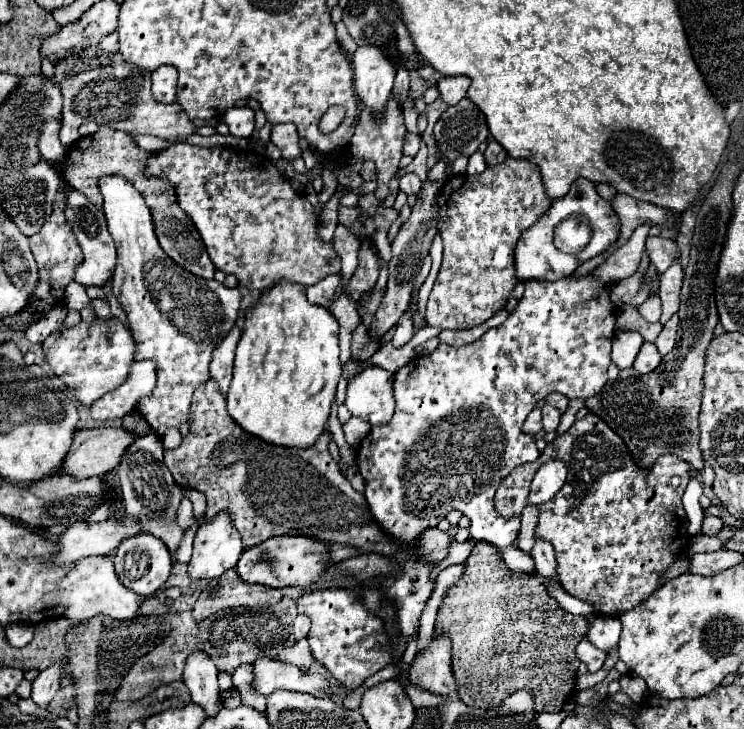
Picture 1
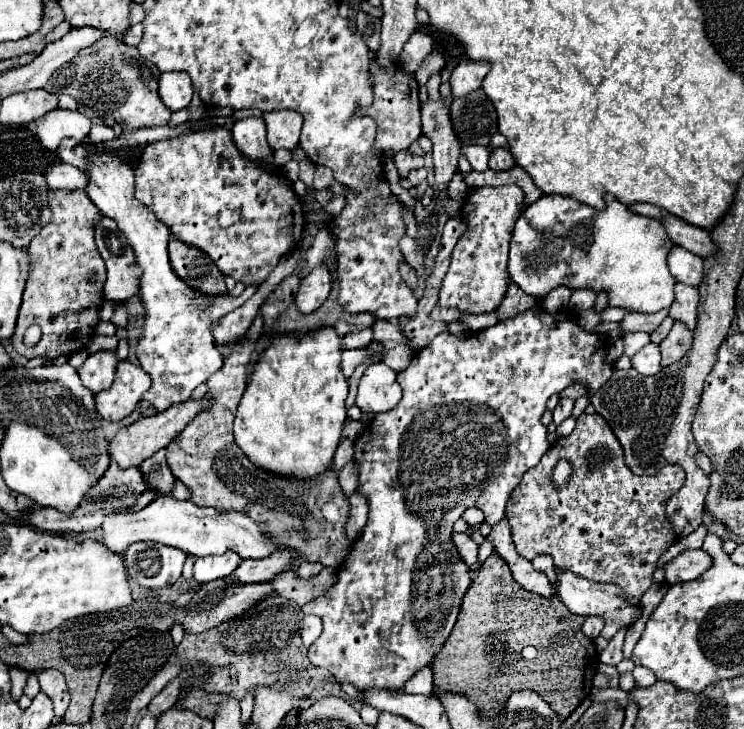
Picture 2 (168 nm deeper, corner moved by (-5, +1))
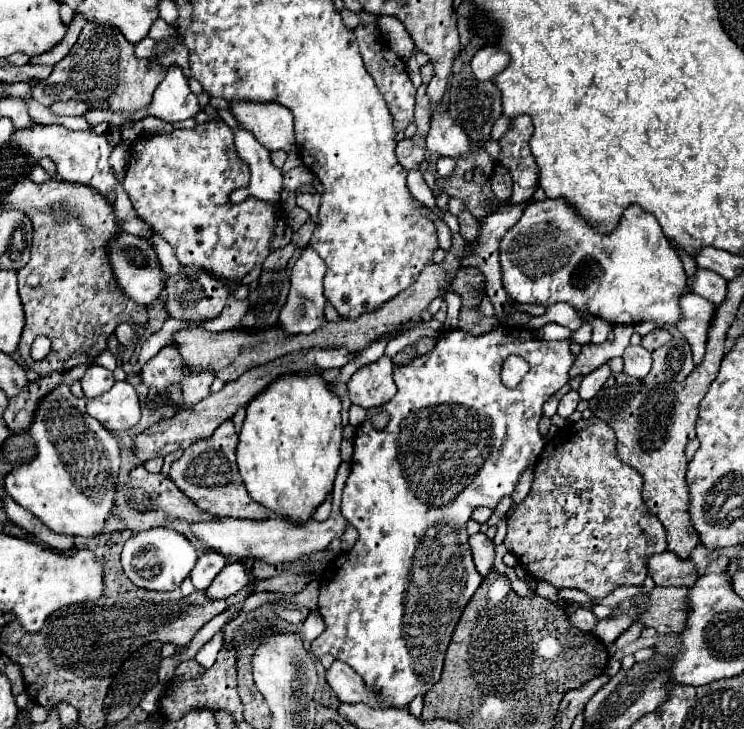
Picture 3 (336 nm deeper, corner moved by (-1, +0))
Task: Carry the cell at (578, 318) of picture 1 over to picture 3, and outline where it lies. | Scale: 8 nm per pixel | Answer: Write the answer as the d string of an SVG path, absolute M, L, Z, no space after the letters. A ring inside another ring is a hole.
M495 328L495 330L491 330L487 334L481 334L481 336L467 336L463 330L453 330L453 332L447 332L447 334L441 334L433 352L429 352L425 356L417 356L407 366L395 366L393 368L393 380L397 384L397 394L389 402L379 406L379 410L385 408L389 412L389 416L391 416L387 428L385 430L375 430L371 426L371 418L373 418L373 414L377 414L375 408L367 410L365 422L357 428L355 452L353 452L353 460L351 460L353 468L351 468L351 474L349 474L349 478L345 482L345 488L343 488L341 512L347 518L347 522L357 528L359 540L353 546L353 550L339 554L329 564L329 568L323 572L321 594L319 594L319 612L321 612L323 620L325 620L325 632L311 642L311 652L315 656L331 654L337 660L347 662L363 678L363 682L367 682L367 686L373 692L379 694L379 698L381 698L381 702L385 706L405 708L405 706L411 704L411 700L417 694L427 694L433 688L433 684L439 682L441 670L443 670L443 658L445 658L447 646L451 642L451 634L453 634L453 630L455 630L455 626L457 626L457 622L461 618L463 608L467 606L467 602L471 600L471 596L479 588L479 586L471 586L471 584L475 584L471 580L475 580L479 576L477 570L475 570L475 564L473 562L453 562L455 542L457 544L459 542L467 542L465 526L471 520L473 510L481 508L481 506L497 506L503 496L511 496L511 492L515 490L515 486L519 482L521 472L529 464L533 464L537 460L537 456L541 454L543 444L545 444L541 434L539 434L539 430L537 430L537 424L539 424L539 420L543 416L543 404L545 404L545 400L549 396L553 396L569 380L567 372L569 372L571 364L575 362L575 356L569 352L569 340L545 342L545 340L537 340L531 334L531 338L527 342L523 332L525 332L525 328L519 328L519 330ZM511 354L519 354L531 366L531 370L523 376L523 380L513 390L507 388L501 382L501 366L503 366L505 358L511 356Z

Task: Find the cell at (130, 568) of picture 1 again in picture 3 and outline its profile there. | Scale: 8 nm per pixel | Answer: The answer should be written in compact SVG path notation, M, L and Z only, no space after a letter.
M153 528L147 532L139 532L129 538L121 552L121 564L127 578L145 590L167 592L181 586L181 582L189 576L189 570L197 562L197 550L193 544L179 532L169 528Z

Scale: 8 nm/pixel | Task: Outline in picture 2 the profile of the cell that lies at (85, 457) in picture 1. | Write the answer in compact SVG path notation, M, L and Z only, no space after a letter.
M199 399L199 401L185 401L181 405L173 405L171 409L163 411L163 413L157 413L153 417L141 417L137 419L135 423L123 427L117 431L117 435L113 439L107 441L107 451L109 451L109 457L111 461L115 461L121 469L127 469L127 467L139 467L147 457L151 457L153 453L157 453L159 449L167 447L175 435L179 435L183 431L183 427L203 409L207 407L207 399Z

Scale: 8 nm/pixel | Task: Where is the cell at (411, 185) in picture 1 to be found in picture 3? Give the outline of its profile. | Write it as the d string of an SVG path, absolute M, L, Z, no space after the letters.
M403 138L397 144L397 158L405 170L413 170L423 162L425 150L419 144L415 144L413 138Z

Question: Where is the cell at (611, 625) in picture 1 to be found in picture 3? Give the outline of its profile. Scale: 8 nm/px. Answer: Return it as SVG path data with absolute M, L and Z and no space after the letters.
M579 608L579 610L569 614L569 622L571 622L571 626L575 626L575 628L579 628L583 632L591 632L595 628L595 624L597 624L597 618L595 618L595 614L591 610Z

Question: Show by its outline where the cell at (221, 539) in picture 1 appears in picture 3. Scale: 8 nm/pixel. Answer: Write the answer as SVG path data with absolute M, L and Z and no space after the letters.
M215 552L201 554L195 568L191 570L191 582L195 590L205 590L221 572L223 566L225 566L225 558L221 554L215 554Z

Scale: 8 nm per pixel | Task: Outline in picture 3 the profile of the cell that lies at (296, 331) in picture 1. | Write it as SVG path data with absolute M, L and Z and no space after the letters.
M285 374L277 378L263 394L259 394L249 406L239 434L237 466L243 484L247 484L249 496L261 506L269 508L275 516L281 516L293 524L307 522L319 504L333 492L333 482L341 466L341 400L329 392L329 386L319 374L297 376Z

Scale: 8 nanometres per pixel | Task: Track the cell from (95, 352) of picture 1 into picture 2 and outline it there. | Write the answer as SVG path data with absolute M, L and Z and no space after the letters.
M97 351L85 359L85 363L77 369L77 375L83 387L97 395L113 385L117 365L119 365L117 351Z

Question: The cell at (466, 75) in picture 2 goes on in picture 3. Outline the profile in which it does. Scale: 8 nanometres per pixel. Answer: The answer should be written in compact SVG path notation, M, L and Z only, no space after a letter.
M485 46L471 60L473 76L477 80L491 80L495 74L505 70L505 66L509 64L509 58L511 56L503 50L499 50L497 46Z

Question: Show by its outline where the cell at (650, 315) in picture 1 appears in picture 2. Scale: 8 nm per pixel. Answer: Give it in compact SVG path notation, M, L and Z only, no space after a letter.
M667 309L659 311L659 313L627 313L621 321L621 327L623 327L623 333L629 333L629 331L645 331L645 333L651 333L663 319L667 317Z

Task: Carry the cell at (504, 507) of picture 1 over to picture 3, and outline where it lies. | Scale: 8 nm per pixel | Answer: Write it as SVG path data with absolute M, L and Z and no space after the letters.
M597 416L561 428L545 444L547 448L535 464L531 492L509 514L505 538L505 546L535 580L545 580L555 588L575 588L601 600L619 586L641 586L647 576L647 556L667 548L661 522L645 510L641 496L643 478L635 468L619 460L615 444L615 432Z

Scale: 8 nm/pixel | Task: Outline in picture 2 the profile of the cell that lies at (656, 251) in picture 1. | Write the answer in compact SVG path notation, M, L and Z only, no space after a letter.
M673 245L667 257L667 265L671 275L687 285L697 287L703 277L703 259L691 251L685 251L679 245Z

